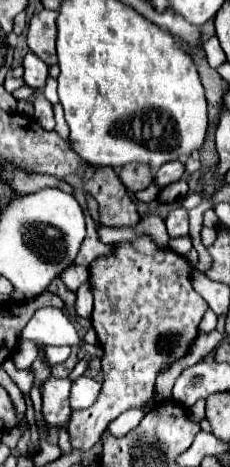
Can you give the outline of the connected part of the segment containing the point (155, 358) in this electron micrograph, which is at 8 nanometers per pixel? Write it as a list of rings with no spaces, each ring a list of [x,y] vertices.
[[[138,236],[132,242],[114,244],[108,256],[100,256],[98,260],[90,262],[88,272],[94,296],[92,328],[96,330],[98,342],[104,350],[104,384],[98,400],[88,410],[78,410],[70,418],[70,444],[76,450],[90,450],[114,418],[118,418],[122,412],[130,408],[144,406],[152,398],[158,374],[162,374],[168,366],[172,366],[190,352],[198,336],[198,324],[204,312],[208,310],[208,304],[202,300],[202,296],[194,292],[190,284],[190,262],[172,248],[156,246],[156,242],[150,236]]]

